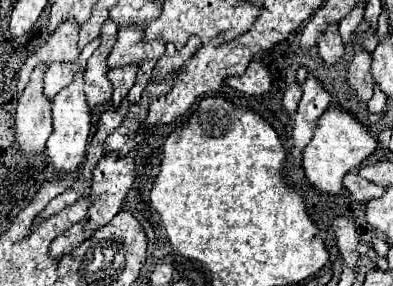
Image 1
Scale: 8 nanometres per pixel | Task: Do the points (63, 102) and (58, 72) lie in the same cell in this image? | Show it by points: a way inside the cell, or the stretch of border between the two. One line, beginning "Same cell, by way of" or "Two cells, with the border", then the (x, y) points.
Two cells, with the border (52, 99), (73, 80), (73, 76), (81, 68), (86, 67)

